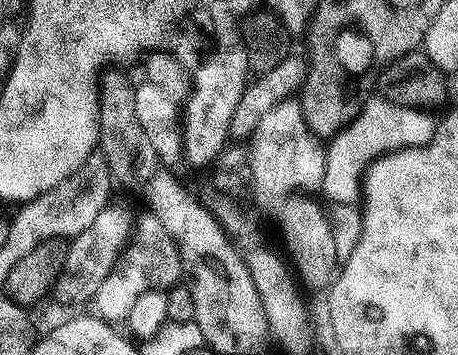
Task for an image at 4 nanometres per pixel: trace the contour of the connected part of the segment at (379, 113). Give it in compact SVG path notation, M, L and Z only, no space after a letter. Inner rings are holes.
M381 97L367 98L362 104L362 112L329 140L324 165L324 179L321 194L327 195L330 203L357 204L360 199L360 176L364 168L380 155L400 151L403 147L423 147L434 136L436 119L427 110L416 107L401 107L387 103Z

